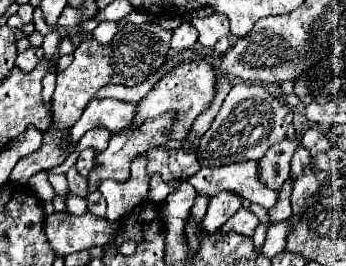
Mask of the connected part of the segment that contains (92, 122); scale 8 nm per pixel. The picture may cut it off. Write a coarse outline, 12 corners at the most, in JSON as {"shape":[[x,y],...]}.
{"shape":[[92,100],[70,128],[78,142],[102,126],[124,130],[132,124],[136,104]]}

